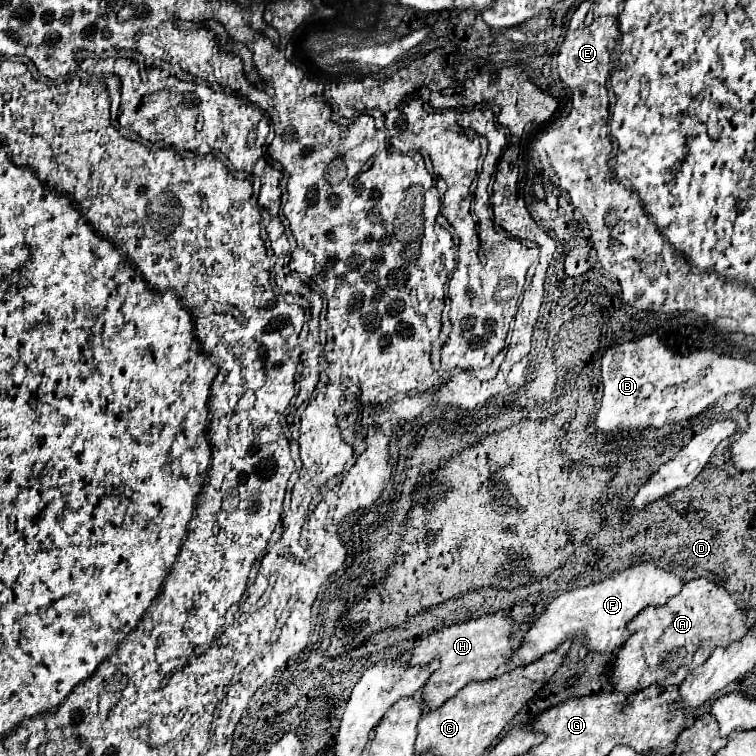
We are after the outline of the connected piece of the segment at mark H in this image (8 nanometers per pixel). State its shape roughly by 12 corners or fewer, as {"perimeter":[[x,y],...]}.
{"perimeter":[[504,613],[422,639],[408,665],[440,659],[422,705],[436,711],[496,677],[516,647]]}

